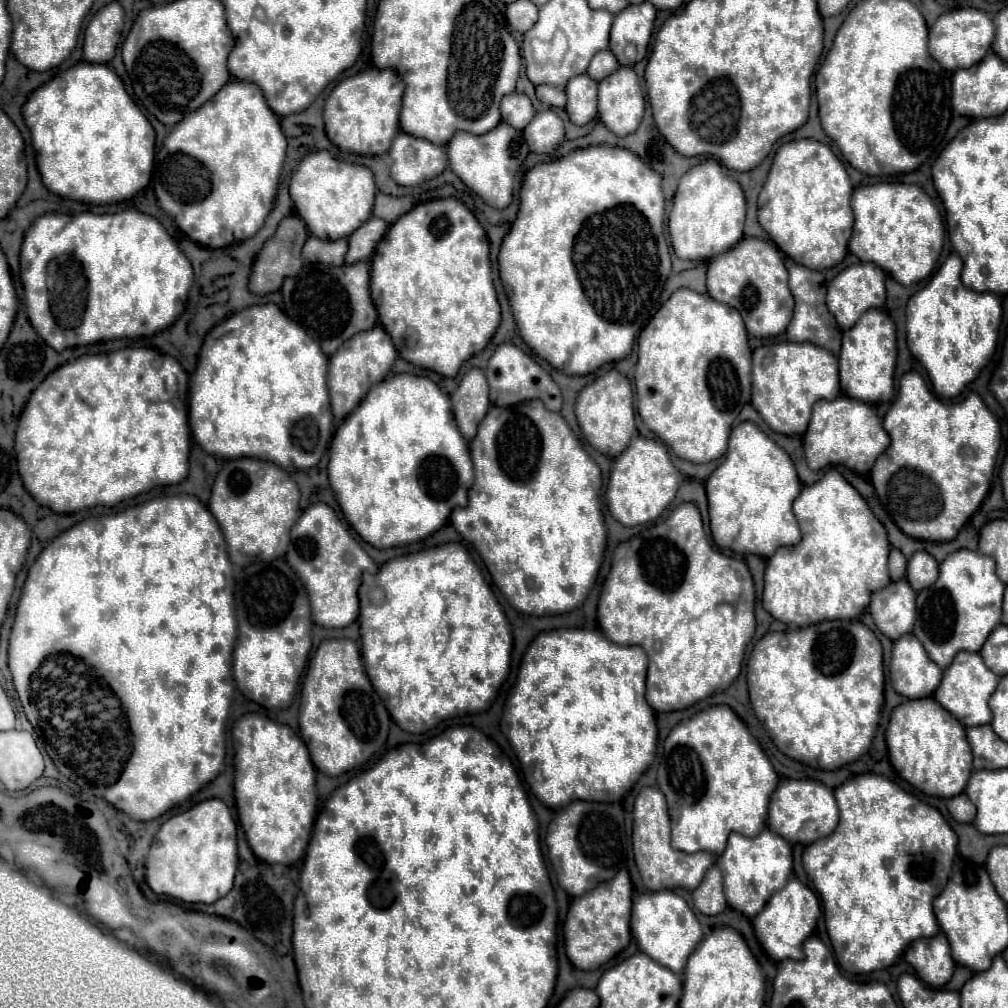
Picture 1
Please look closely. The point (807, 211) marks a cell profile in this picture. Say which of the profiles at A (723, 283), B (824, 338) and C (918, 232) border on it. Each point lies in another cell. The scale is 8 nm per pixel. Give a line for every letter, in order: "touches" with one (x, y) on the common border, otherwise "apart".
A: touches (779, 248)
B: touches (812, 268)
C: touches (853, 219)

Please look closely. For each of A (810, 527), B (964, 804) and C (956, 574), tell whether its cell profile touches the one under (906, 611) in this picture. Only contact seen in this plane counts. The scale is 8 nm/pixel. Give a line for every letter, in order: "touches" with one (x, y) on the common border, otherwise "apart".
A: touches (874, 592)
B: apart
C: touches (916, 611)

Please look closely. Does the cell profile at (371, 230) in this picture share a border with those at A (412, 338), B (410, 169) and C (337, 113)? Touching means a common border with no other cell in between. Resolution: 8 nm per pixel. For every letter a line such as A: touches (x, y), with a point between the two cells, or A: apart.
A: touches (378, 243)
B: apart
C: apart

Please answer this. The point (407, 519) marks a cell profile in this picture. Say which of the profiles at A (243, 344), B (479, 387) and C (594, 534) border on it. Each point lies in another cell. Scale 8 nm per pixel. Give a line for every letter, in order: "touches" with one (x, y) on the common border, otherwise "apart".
A: touches (332, 438)
B: touches (455, 419)
C: touches (460, 506)

